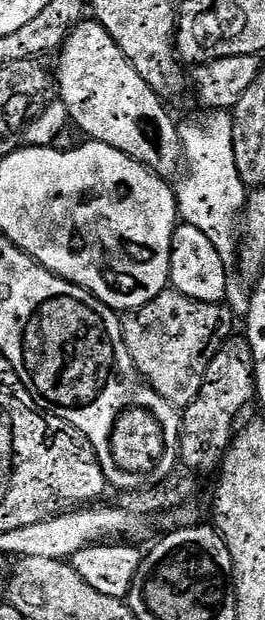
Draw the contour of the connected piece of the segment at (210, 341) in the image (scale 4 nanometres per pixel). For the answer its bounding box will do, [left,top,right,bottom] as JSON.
[122,294,231,409]

